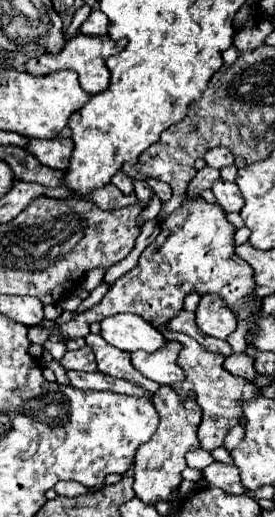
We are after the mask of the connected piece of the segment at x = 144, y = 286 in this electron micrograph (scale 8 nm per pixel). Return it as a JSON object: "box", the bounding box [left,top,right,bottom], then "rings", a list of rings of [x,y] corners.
{"box":[55,198,255,338],"rings":[[[185,198],[181,206],[161,222],[159,236],[141,252],[137,266],[121,276],[97,306],[61,324],[55,332],[63,332],[65,328],[67,338],[87,336],[91,322],[101,322],[119,312],[139,314],[153,326],[167,324],[183,308],[183,300],[189,292],[219,294],[237,312],[245,298],[253,298],[255,282],[251,266],[235,254],[233,234],[235,228],[227,222],[219,204],[205,202],[203,198]]]}

